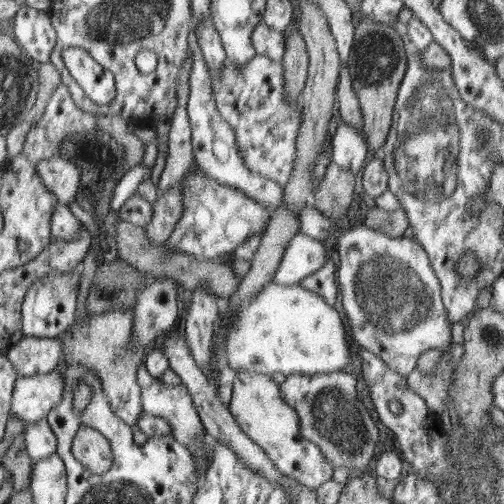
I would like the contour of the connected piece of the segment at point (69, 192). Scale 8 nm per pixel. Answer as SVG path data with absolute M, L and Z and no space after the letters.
M58 156L38 162L36 171L60 203L68 205L78 199L82 170L76 163Z

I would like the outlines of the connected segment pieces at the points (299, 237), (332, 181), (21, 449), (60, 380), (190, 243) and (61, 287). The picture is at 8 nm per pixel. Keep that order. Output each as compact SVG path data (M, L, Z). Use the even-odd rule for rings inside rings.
M299 232L293 236L289 246L286 248L285 254L282 256L282 260L280 260L280 267L273 281L280 285L299 285L304 278L319 272L326 265L326 257L327 248L325 248L323 242L312 239Z
M330 162L317 194L312 197L313 208L332 221L342 217L354 200L355 178L356 175L350 170L344 170L338 164Z
M22 432L21 436L14 438L7 454L2 458L2 465L11 473L13 492L20 492L20 490L30 487L32 464Z
M52 370L44 375L18 376L12 391L10 416L26 424L48 418L50 412L63 402L64 374Z
M196 170L184 180L182 195L185 198L183 214L166 242L169 252L218 259L224 253L236 251L250 236L264 232L271 222L271 212L263 204L257 204L240 189L210 178L202 170Z
M79 268L36 280L26 292L21 308L23 337L28 339L54 338L67 331L76 320L75 311L79 283Z

